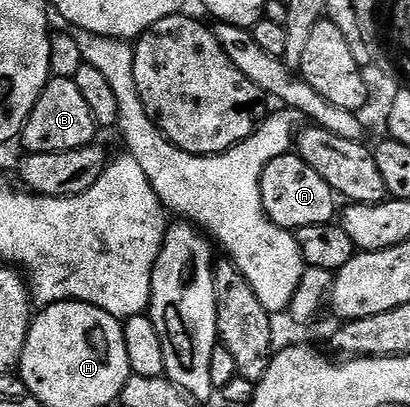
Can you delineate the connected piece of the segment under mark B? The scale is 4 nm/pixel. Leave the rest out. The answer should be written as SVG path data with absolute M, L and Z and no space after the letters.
M51 77L40 93L36 105L32 105L32 113L26 118L22 127L20 143L23 143L29 154L64 153L72 149L91 146L95 142L96 124L84 101L80 89L76 89L74 79L56 79Z

